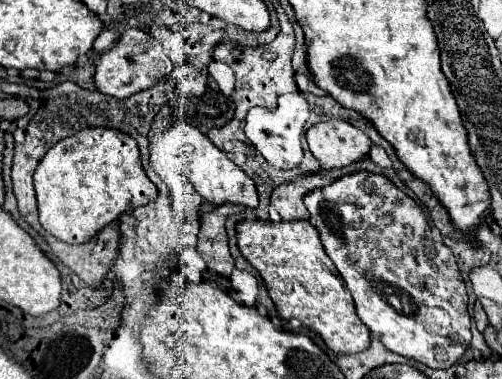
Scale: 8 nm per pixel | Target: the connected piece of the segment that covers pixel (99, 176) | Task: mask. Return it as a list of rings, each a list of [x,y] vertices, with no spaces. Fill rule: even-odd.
[[[81,130],[47,150],[35,170],[39,220],[47,232],[69,244],[85,244],[123,212],[157,198],[157,186],[141,166],[137,142],[119,130]]]

